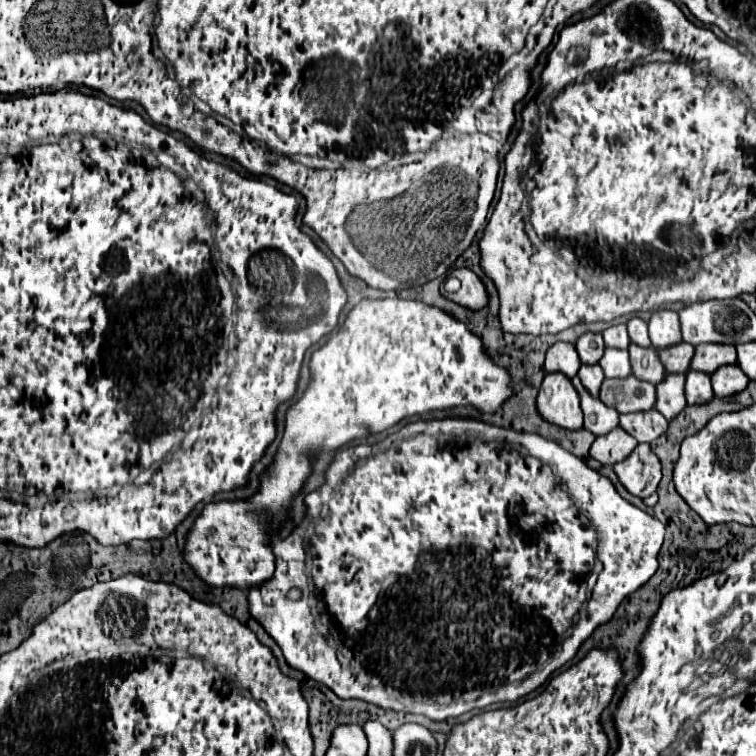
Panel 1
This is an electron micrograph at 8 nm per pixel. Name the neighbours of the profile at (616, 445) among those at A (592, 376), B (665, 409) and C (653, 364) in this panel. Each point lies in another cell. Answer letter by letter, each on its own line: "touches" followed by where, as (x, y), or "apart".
A: apart
B: apart
C: apart

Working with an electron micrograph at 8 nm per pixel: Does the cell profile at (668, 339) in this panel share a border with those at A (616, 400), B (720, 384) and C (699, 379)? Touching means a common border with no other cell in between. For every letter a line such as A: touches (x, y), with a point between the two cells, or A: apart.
A: apart
B: apart
C: apart

